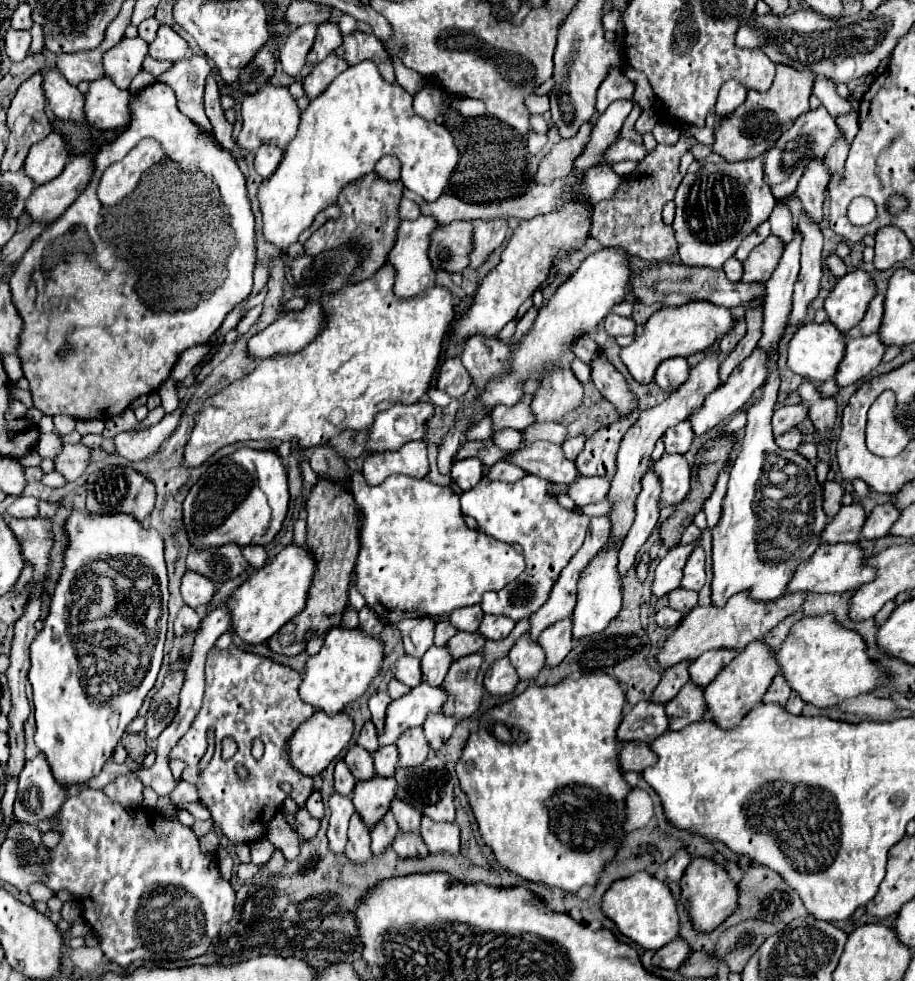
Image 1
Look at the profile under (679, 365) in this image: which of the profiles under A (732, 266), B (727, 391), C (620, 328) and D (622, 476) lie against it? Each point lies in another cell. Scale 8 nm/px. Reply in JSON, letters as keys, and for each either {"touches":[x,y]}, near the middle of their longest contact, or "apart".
{"A":"apart","B":"apart","C":"apart","D":{"touches":[684,381]}}

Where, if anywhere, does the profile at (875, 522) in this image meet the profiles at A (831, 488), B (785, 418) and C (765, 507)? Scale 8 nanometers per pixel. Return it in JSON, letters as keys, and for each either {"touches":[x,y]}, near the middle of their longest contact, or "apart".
{"A":"apart","B":"apart","C":"apart"}

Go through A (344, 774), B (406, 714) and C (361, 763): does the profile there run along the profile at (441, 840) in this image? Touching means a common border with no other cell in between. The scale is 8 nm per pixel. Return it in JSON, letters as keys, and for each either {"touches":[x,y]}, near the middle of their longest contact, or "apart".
{"A":"apart","B":"apart","C":"apart"}

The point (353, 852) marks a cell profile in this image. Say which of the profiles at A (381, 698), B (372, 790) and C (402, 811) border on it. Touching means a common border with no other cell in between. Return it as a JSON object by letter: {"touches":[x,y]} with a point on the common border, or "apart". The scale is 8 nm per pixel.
{"A":"apart","B":{"touches":[362,819]},"C":"apart"}

